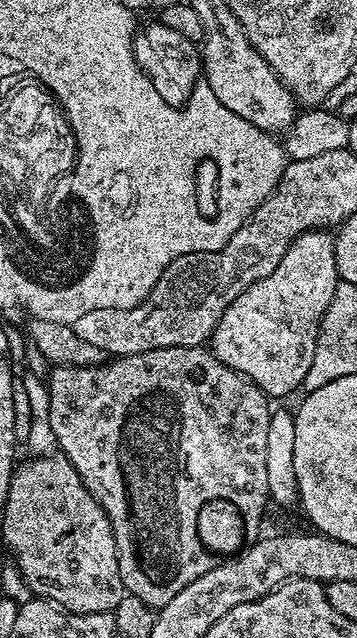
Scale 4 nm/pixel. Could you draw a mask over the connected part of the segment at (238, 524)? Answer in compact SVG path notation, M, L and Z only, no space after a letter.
M179 345L146 351L129 357L105 360L102 365L90 367L55 366L47 374L46 384L50 391L50 427L54 427L56 444L63 456L78 471L86 487L100 500L100 506L108 513L112 530L116 533L116 552L120 556L120 574L124 588L131 596L142 599L147 605L159 607L170 603L182 587L194 583L206 571L218 563L221 555L235 555L245 546L253 545L262 536L260 520L264 508L270 505L268 496L268 472L266 471L266 435L270 427L272 413L243 413L236 405L269 404L267 393L261 391L250 378L238 371L228 369L212 354L211 348L199 345Z

